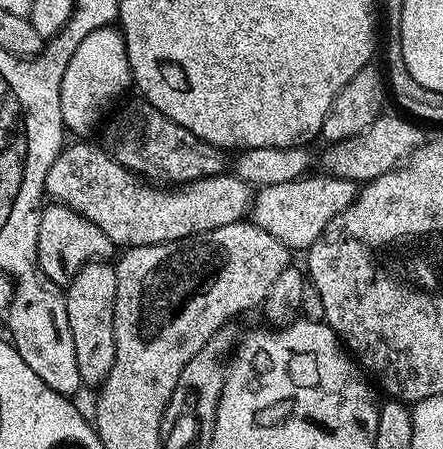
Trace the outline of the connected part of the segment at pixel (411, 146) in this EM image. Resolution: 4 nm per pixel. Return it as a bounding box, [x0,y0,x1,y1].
[323,112,425,184]

